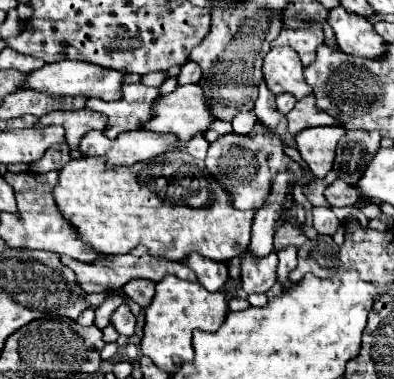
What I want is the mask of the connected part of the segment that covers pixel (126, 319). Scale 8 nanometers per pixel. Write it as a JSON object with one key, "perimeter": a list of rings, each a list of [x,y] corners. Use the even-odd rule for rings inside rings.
{"perimeter":[[[123,303],[121,307],[117,307],[117,311],[113,313],[111,317],[111,325],[121,333],[121,335],[127,335],[131,337],[133,335],[133,329],[135,329],[135,317],[129,309],[127,303]]]}

